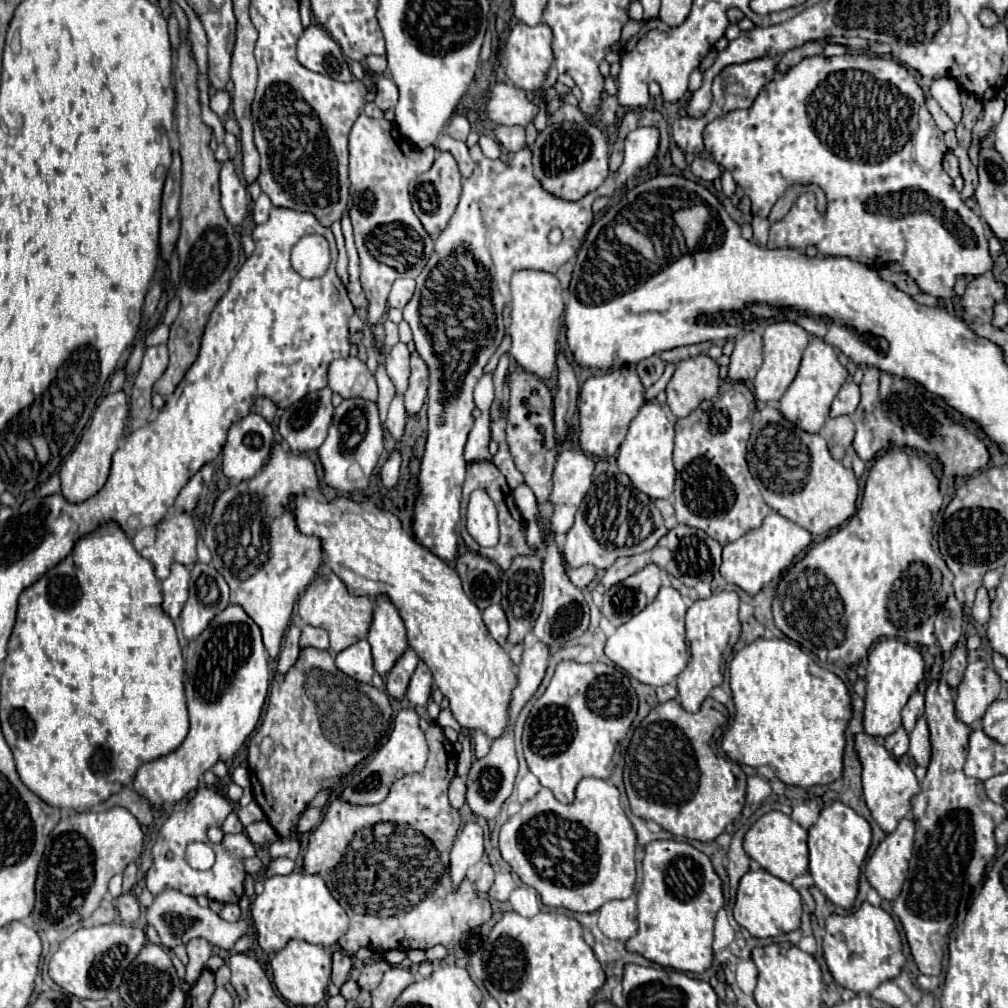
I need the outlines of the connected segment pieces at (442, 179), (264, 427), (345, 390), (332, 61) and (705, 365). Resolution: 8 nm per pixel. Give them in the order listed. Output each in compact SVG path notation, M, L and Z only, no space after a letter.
M437 153L433 167L427 173L417 175L409 185L409 195L413 203L413 211L423 223L425 231L435 239L449 223L461 195L461 173L451 153Z
M249 413L231 425L223 447L223 473L229 479L251 479L265 465L273 447L273 429L259 415Z
M357 357L337 359L329 365L327 371L329 389L339 393L343 399L361 397L369 401L377 401L377 383L375 377L367 371L367 365L361 363Z
M311 23L305 29L305 33L299 37L297 61L309 71L327 75L335 81L353 79L339 43L317 23Z
M709 355L683 359L667 383L667 405L673 417L687 417L703 399L717 395L719 365Z

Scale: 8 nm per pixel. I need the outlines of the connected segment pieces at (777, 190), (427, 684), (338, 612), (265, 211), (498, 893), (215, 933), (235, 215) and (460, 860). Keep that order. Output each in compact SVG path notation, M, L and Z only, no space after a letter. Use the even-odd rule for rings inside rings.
M815 55L807 61L803 59L801 65L791 67L783 77L769 81L747 111L729 111L711 121L703 131L703 141L705 151L715 159L715 163L731 171L735 183L751 199L753 215L761 219L769 217L771 207L791 185L813 183L829 195L829 211L825 219L821 219L815 207L815 193L801 193L789 213L771 225L767 243L769 249L793 247L805 251L807 245L815 245L821 255L843 255L873 269L881 269L883 265L895 261L923 293L953 299L955 277L981 275L993 267L993 259L987 249L981 217L963 203L959 191L953 187L953 179L941 165L947 151L943 145L943 133L937 129L931 113L921 109L921 105L925 105L923 89L907 68L897 61L871 55ZM915 111L919 111L919 129L911 136ZM833 211L839 215L837 219L843 219L841 233L821 233L827 219L831 223Z
M419 661L417 669L415 669L413 677L411 677L409 689L407 689L407 699L411 701L411 705L427 707L427 703L431 699L431 687L433 687L431 671L423 661Z
M321 571L313 579L313 583L301 595L301 599L297 603L297 609L299 609L299 617L307 625L323 627L329 633L333 653L339 653L345 647L365 639L367 631L371 627L371 621L373 621L373 603L367 597L349 595L343 581L337 575L333 575L331 571Z
M261 193L261 197L253 203L253 221L259 225L259 223L265 223L267 217L269 217L269 211L271 211L271 201L265 193Z
M507 871L505 873L497 873L495 875L495 883L493 883L491 891L489 891L489 897L497 899L497 901L507 901L513 889L515 889L515 881L513 881L511 873L507 873Z
M163 891L161 895L155 897L153 905L145 909L145 915L147 915L147 921L157 929L159 937L161 937L161 943L165 947L177 947L177 945L185 945L187 941L195 939L195 937L205 937L209 943L213 945L219 945L221 949L225 951L231 951L235 941L245 933L247 929L247 923L243 919L235 921L235 923L229 923L229 921L223 921L215 911L211 911L209 907L199 907L199 903L195 901L195 897L187 897L183 895L181 891Z
M225 161L221 167L221 207L227 215L227 219L233 225L241 225L249 203L251 201L247 197L247 187L243 185L241 177L237 175L233 161Z
M467 823L455 837L455 845L451 849L449 875L453 889L461 885L461 881L467 875L467 869L473 867L473 863L479 863L481 857L483 857L483 829L479 823Z

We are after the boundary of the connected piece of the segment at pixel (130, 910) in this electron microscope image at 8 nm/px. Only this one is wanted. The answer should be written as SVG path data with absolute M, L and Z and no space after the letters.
M125 893L117 899L117 911L121 921L127 925L137 925L141 919L141 905L133 893Z

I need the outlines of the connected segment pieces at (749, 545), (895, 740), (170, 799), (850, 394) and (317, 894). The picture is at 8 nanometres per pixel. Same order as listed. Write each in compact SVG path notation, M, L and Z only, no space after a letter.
M773 511L763 519L763 525L759 529L753 529L747 535L743 535L741 539L737 539L735 543L729 543L723 547L721 575L729 583L741 587L745 593L749 593L753 597L761 591L761 587L765 583L771 583L773 579L777 579L781 575L781 571L791 565L795 555L799 555L803 549L809 547L809 543L811 543L809 531L805 531L797 523L793 523Z
M899 727L893 735L885 737L885 749L889 753L893 753L895 757L901 757L907 753L907 747L909 747L909 735L905 733L903 727Z
M229 605L193 641L185 661L185 693L187 693L187 709L189 709L189 723L191 723L185 741L173 753L143 763L135 773L133 791L141 799L145 799L153 809L161 809L163 805L177 803L183 797L187 797L191 791L195 791L203 773L209 771L217 761L231 759L245 743L245 739L253 733L263 711L267 689L269 689L269 669L267 669L267 653L261 643L261 631L239 605Z
M847 381L831 405L831 417L851 415L859 405L859 395L861 395L859 385L855 385L853 381Z
M301 871L269 877L263 893L251 903L251 917L257 931L257 943L267 953L281 951L289 939L303 939L313 945L331 947L339 941L349 923L345 909L331 897L325 881L319 875Z

